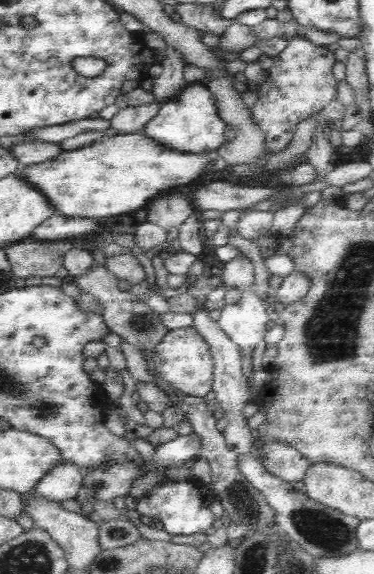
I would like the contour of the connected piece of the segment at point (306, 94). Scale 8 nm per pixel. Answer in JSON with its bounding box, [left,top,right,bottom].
[247,36,338,155]

